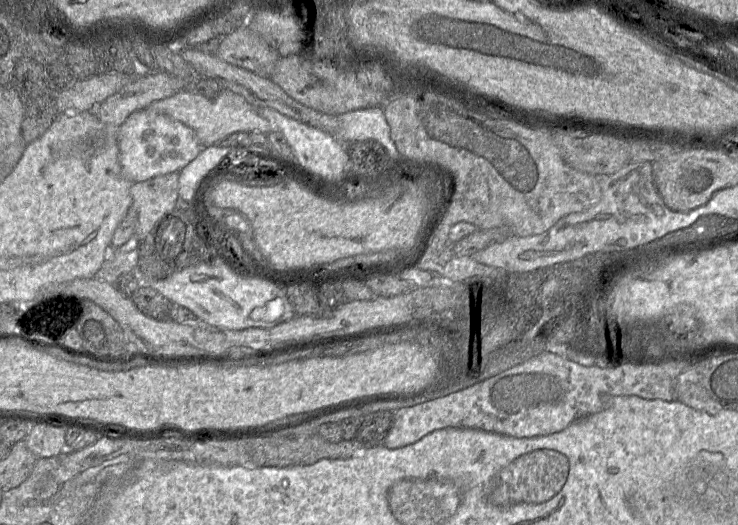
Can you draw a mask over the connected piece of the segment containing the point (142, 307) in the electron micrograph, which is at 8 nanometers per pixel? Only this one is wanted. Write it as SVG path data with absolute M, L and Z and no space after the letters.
M141 286L131 299L142 313L155 320L175 320L175 304L151 287Z

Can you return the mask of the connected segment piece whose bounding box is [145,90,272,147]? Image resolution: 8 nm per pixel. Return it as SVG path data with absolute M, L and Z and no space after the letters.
M181 90L166 99L154 102L145 109L165 114L194 130L202 147L210 147L220 140L238 132L270 133L272 125L261 117L257 109L241 95L223 90L216 98L208 99L189 90Z

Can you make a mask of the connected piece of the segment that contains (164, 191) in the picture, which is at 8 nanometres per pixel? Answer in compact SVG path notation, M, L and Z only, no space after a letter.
M173 172L132 184L132 205L138 213L134 243L143 240L162 217L175 209L179 193L178 181L179 172Z

